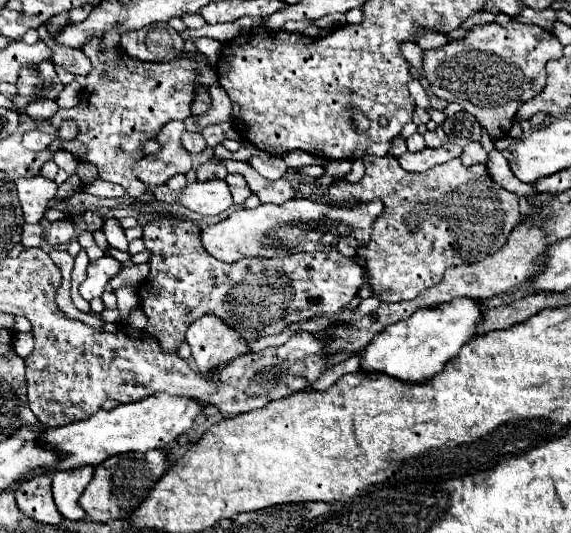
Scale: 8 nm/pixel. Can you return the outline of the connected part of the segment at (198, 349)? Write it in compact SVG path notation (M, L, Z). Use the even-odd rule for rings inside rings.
M203 315L187 329L187 343L199 367L199 373L209 373L221 365L231 363L235 357L249 353L249 345L231 331L215 315Z

